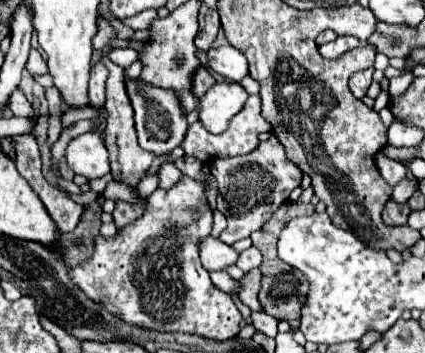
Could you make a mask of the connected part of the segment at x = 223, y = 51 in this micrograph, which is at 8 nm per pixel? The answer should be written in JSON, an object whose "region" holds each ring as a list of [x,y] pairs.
{"region":[[[233,46],[211,48],[207,52],[207,56],[209,56],[209,66],[213,68],[213,72],[225,76],[227,80],[241,82],[245,76],[249,76],[249,68],[247,68],[245,56]]]}

